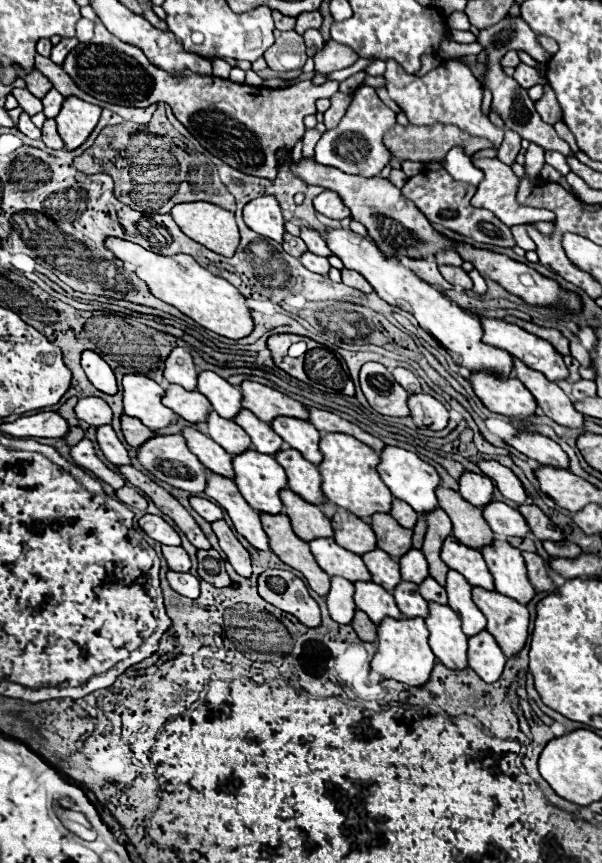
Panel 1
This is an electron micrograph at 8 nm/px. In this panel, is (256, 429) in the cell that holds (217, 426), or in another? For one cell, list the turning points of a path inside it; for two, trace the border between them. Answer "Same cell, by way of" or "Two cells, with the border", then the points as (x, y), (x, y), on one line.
Two cells, with the border (234, 419), (234, 422), (236, 422), (236, 424), (239, 424), (246, 431), (246, 434), (248, 434), (249, 439), (252, 441), (252, 447)

